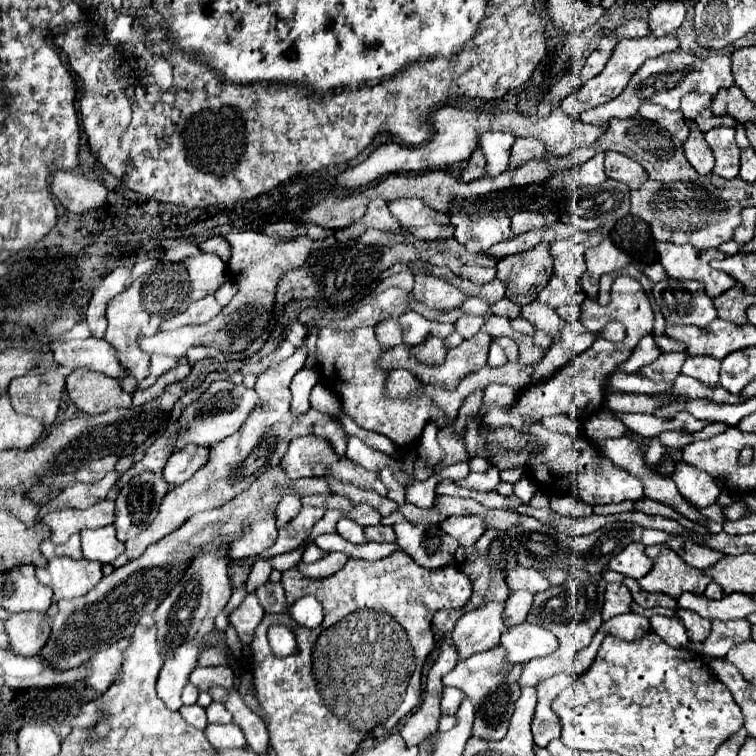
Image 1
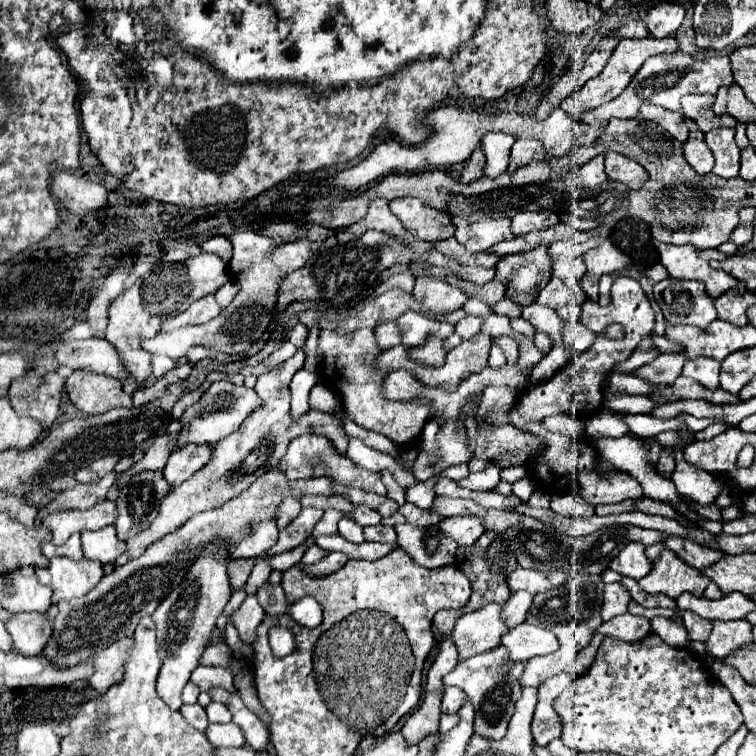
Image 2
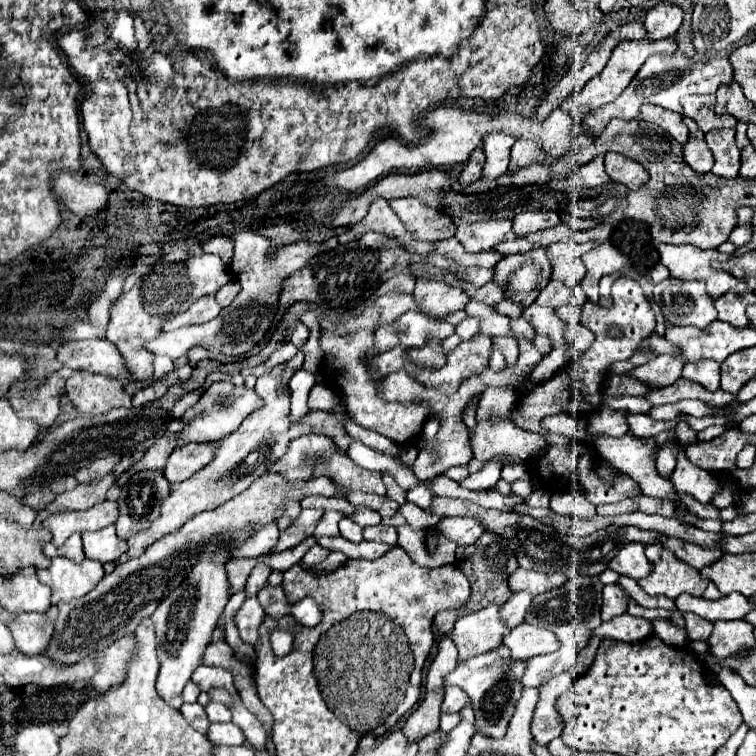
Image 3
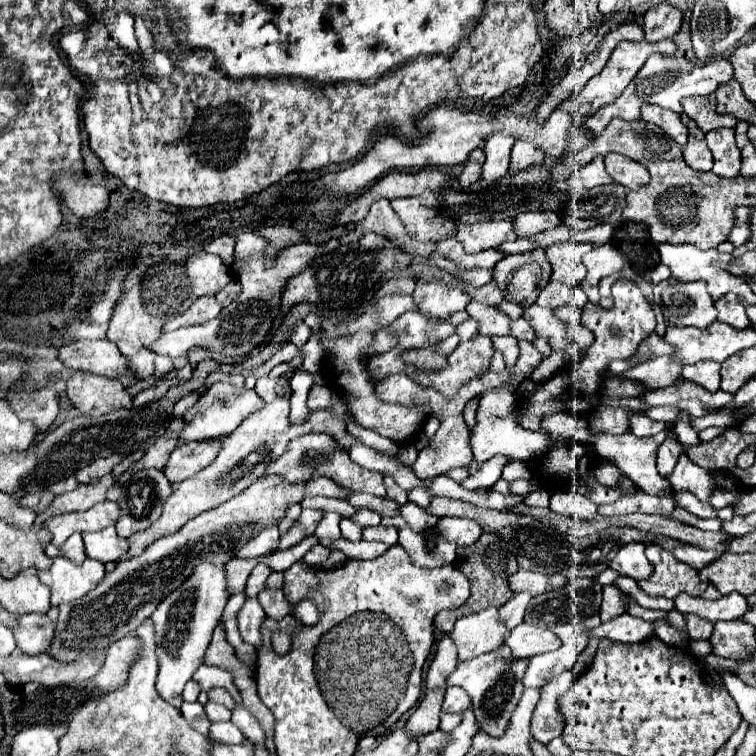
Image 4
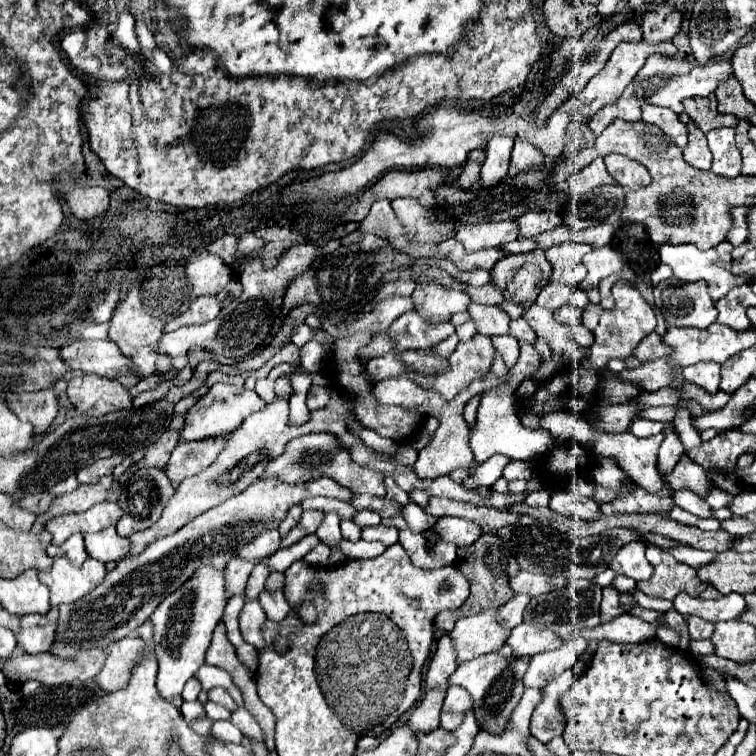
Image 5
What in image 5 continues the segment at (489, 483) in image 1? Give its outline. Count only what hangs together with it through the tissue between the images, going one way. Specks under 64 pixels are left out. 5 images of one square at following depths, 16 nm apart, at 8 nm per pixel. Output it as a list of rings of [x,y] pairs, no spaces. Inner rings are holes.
[[[494,454],[492,458],[488,458],[484,464],[480,464],[476,468],[476,474],[472,474],[470,478],[466,478],[462,484],[468,488],[476,488],[476,486],[492,486],[504,472],[504,468],[510,464],[512,460],[508,456],[502,454]]]

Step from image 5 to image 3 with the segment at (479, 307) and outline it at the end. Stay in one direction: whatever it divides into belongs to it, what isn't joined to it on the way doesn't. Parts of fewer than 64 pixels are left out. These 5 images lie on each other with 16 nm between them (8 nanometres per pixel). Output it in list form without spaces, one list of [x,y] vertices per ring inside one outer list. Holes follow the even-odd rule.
[[[470,300],[470,304],[466,304],[466,312],[470,312],[474,318],[480,320],[480,328],[488,336],[512,336],[510,318],[498,314],[492,306],[486,306],[478,300]]]

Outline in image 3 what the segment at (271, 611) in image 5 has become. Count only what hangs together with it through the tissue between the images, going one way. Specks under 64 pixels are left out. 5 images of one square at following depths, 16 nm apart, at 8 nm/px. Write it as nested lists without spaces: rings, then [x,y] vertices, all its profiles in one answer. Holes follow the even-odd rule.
[[[264,586],[260,592],[258,592],[258,602],[262,604],[264,612],[270,616],[270,618],[282,618],[286,614],[290,614],[290,604],[282,592],[282,588],[270,588],[270,586]]]

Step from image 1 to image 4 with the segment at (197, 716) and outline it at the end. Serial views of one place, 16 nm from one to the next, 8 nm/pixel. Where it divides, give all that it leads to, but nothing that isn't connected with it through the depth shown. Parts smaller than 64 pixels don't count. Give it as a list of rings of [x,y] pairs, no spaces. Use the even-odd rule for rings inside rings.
[[[184,702],[182,708],[180,708],[180,712],[182,712],[182,716],[186,718],[186,722],[188,722],[196,732],[200,732],[202,736],[208,738],[208,728],[210,728],[212,722],[208,720],[208,716],[206,716],[206,712],[204,712],[204,706],[202,706],[200,702]]]

